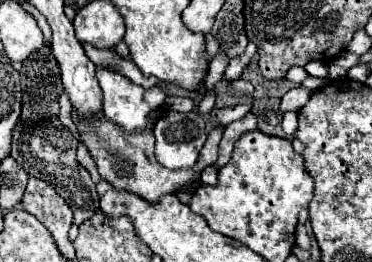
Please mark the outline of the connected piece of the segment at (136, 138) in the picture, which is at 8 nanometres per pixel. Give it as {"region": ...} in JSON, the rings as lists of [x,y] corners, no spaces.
{"region":[[[71,110],[71,122],[77,126],[79,140],[87,146],[91,158],[95,160],[95,166],[97,166],[101,178],[107,180],[115,190],[125,190],[125,192],[137,194],[139,198],[143,198],[145,202],[151,202],[151,204],[157,204],[161,200],[161,196],[165,196],[165,194],[177,194],[181,190],[191,190],[199,182],[199,174],[203,172],[203,168],[215,164],[217,146],[219,146],[219,140],[223,136],[223,126],[217,126],[209,132],[207,142],[201,150],[199,162],[193,168],[189,168],[189,170],[187,168],[185,170],[165,170],[153,154],[153,146],[155,146],[153,114],[149,116],[147,128],[143,132],[127,132],[121,126],[109,122],[109,118],[103,118],[103,112],[95,122],[95,118],[83,120],[83,118],[79,118],[79,114],[75,110]]]}

